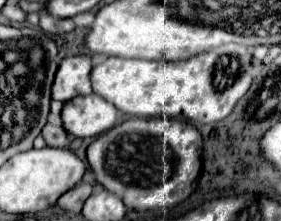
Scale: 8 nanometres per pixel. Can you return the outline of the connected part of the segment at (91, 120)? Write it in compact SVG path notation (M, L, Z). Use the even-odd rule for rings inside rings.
M90 94L72 98L62 108L62 128L76 138L98 136L116 124L118 110L104 98Z

